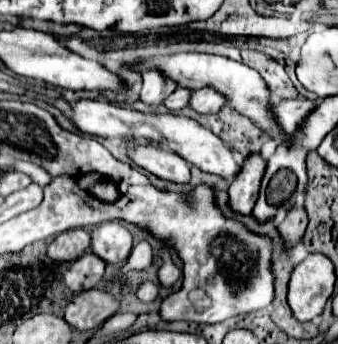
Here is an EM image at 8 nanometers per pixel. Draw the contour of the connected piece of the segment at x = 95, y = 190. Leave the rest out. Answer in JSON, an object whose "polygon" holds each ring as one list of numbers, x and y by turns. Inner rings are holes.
{"polygon":[[103,180,97,183,88,192,105,203,114,203,121,195,118,186,110,180]]}

